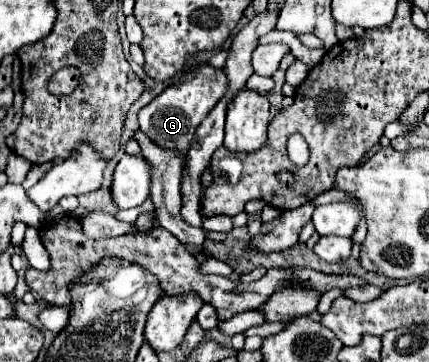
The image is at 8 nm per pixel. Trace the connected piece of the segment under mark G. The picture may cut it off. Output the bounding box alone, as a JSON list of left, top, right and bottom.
[140,64,226,168]

